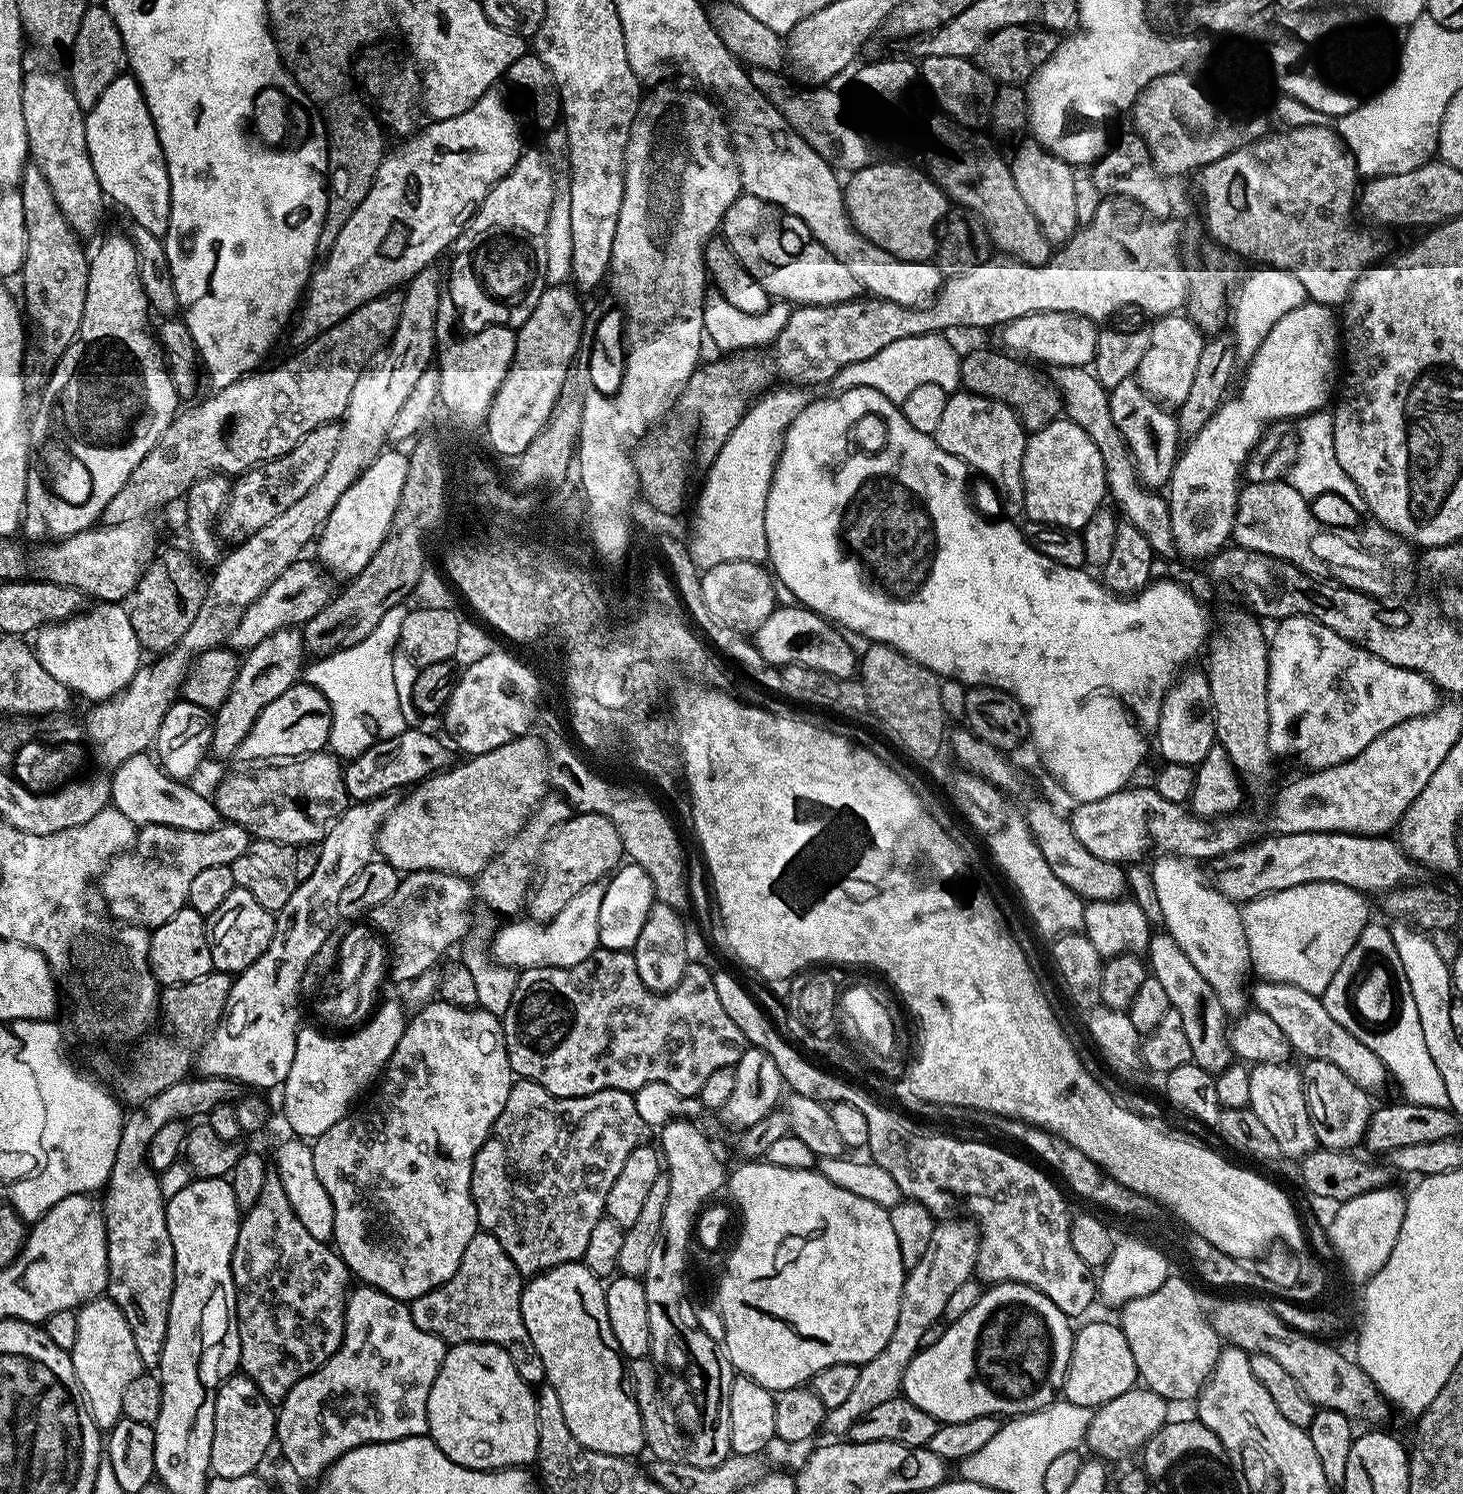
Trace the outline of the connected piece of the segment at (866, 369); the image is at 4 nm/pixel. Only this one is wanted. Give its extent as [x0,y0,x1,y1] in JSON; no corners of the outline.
[834,332,961,405]

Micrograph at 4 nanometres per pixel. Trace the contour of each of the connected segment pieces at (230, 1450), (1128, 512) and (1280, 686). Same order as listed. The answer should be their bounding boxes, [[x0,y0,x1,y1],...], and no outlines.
[[210,1374,276,1478],[1050,367,1177,556],[1268,616,1438,769]]

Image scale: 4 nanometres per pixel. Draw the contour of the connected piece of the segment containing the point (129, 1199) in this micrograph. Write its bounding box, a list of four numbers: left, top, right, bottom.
[102,1076,241,1369]

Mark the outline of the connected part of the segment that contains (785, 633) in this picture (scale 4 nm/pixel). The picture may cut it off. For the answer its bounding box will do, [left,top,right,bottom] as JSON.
[754,606,858,682]

